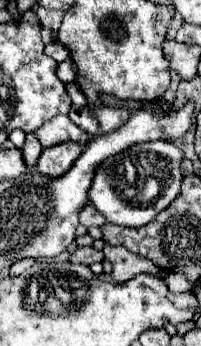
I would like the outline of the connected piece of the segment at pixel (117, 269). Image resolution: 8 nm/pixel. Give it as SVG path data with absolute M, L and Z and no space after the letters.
M104 246L104 256L112 262L112 276L116 282L124 282L130 280L132 276L140 274L140 272L152 272L158 276L158 266L152 264L148 258L136 256L132 252L128 252L124 246Z

